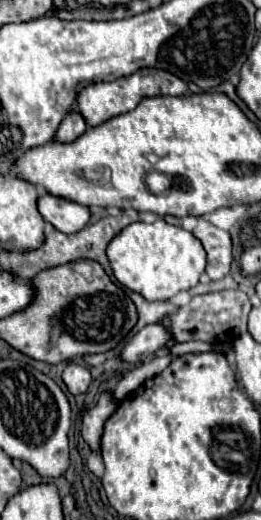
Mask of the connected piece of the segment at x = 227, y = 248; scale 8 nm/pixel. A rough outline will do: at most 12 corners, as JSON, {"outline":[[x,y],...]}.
{"outline":[[198,218],[192,234],[206,250],[208,278],[230,272],[228,232]]}

